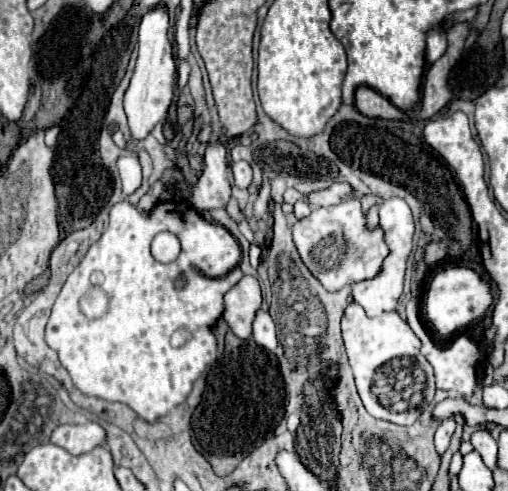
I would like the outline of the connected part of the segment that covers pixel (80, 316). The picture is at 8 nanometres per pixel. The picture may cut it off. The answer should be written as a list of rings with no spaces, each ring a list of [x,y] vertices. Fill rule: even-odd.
[[[121,201],[121,203],[113,205],[113,209],[111,209],[107,231],[101,235],[99,241],[95,241],[95,243],[89,247],[85,259],[75,267],[75,271],[69,275],[67,283],[63,285],[63,289],[61,289],[61,293],[59,293],[55,305],[53,305],[53,311],[51,311],[47,329],[45,329],[45,331],[47,331],[47,339],[45,339],[45,341],[47,341],[47,345],[49,345],[51,349],[55,349],[55,351],[59,353],[61,365],[69,371],[69,375],[71,375],[75,387],[77,387],[81,393],[91,395],[91,397],[99,397],[99,399],[105,399],[105,401],[119,401],[119,403],[125,403],[125,405],[129,405],[139,417],[143,417],[145,421],[157,421],[157,419],[165,417],[171,409],[175,409],[177,405],[181,405],[181,403],[187,399],[187,395],[191,393],[193,383],[195,383],[195,381],[201,377],[201,373],[205,371],[205,367],[217,361],[217,339],[215,339],[215,335],[213,335],[211,329],[213,329],[214,324],[217,323],[223,313],[223,297],[225,297],[225,293],[227,293],[233,285],[237,285],[237,283],[241,281],[241,277],[243,277],[243,273],[241,273],[239,267],[237,267],[239,261],[241,261],[241,247],[239,247],[237,239],[235,239],[225,227],[213,225],[211,221],[205,221],[191,205],[179,205],[179,203],[175,203],[175,201],[159,201],[149,213],[143,215],[143,213],[139,213],[137,207],[133,207],[129,201]],[[159,231],[171,231],[173,235],[177,235],[177,239],[179,239],[179,243],[181,243],[181,253],[179,253],[179,257],[177,257],[173,263],[169,263],[169,265],[163,265],[163,263],[155,261],[153,255],[151,255],[151,239],[153,239]]]

